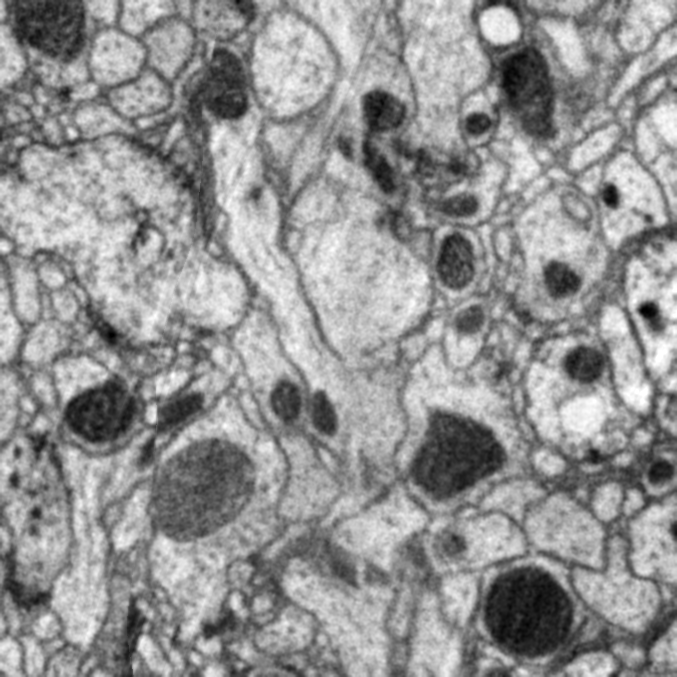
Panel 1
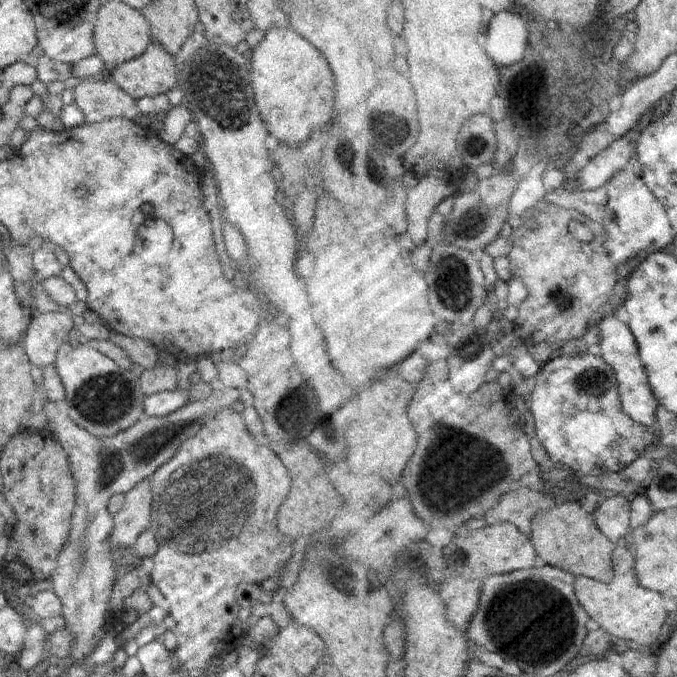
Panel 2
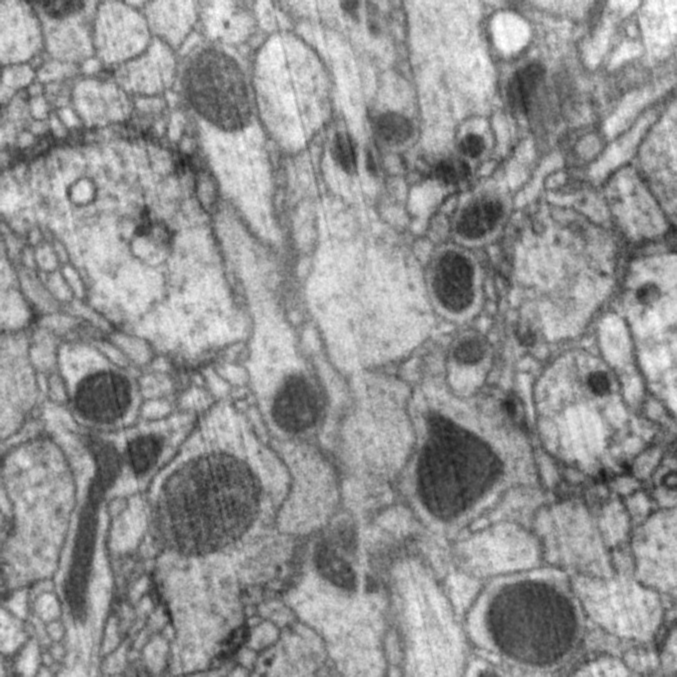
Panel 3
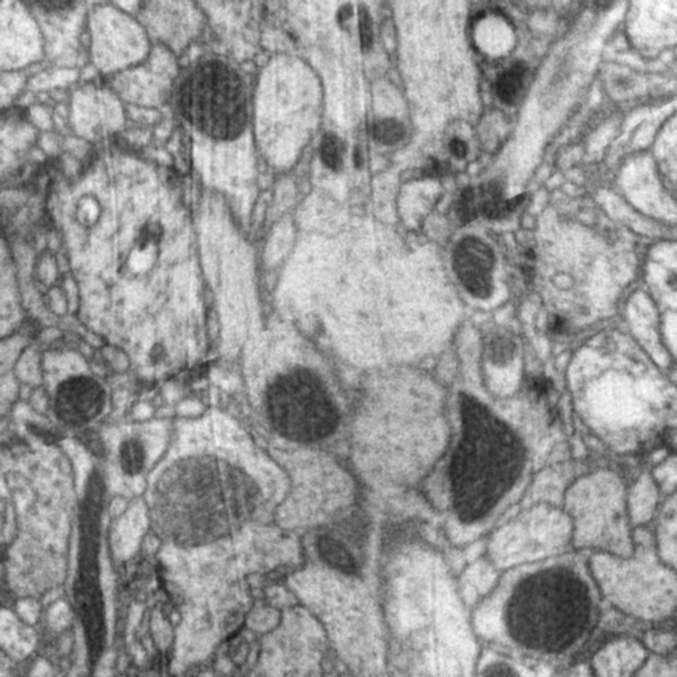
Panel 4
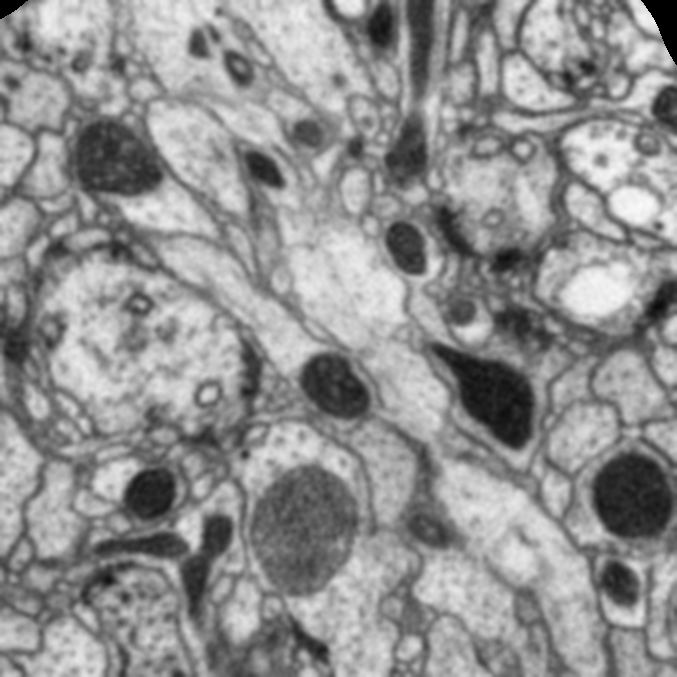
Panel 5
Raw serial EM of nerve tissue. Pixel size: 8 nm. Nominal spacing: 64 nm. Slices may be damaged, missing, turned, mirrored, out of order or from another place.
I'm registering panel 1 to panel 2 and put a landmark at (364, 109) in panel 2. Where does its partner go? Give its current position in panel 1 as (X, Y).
(361, 93)

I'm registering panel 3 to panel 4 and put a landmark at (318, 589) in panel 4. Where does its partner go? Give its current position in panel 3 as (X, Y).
(315, 601)

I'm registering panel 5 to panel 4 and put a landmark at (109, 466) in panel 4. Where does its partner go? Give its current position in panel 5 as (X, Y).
(198, 551)

